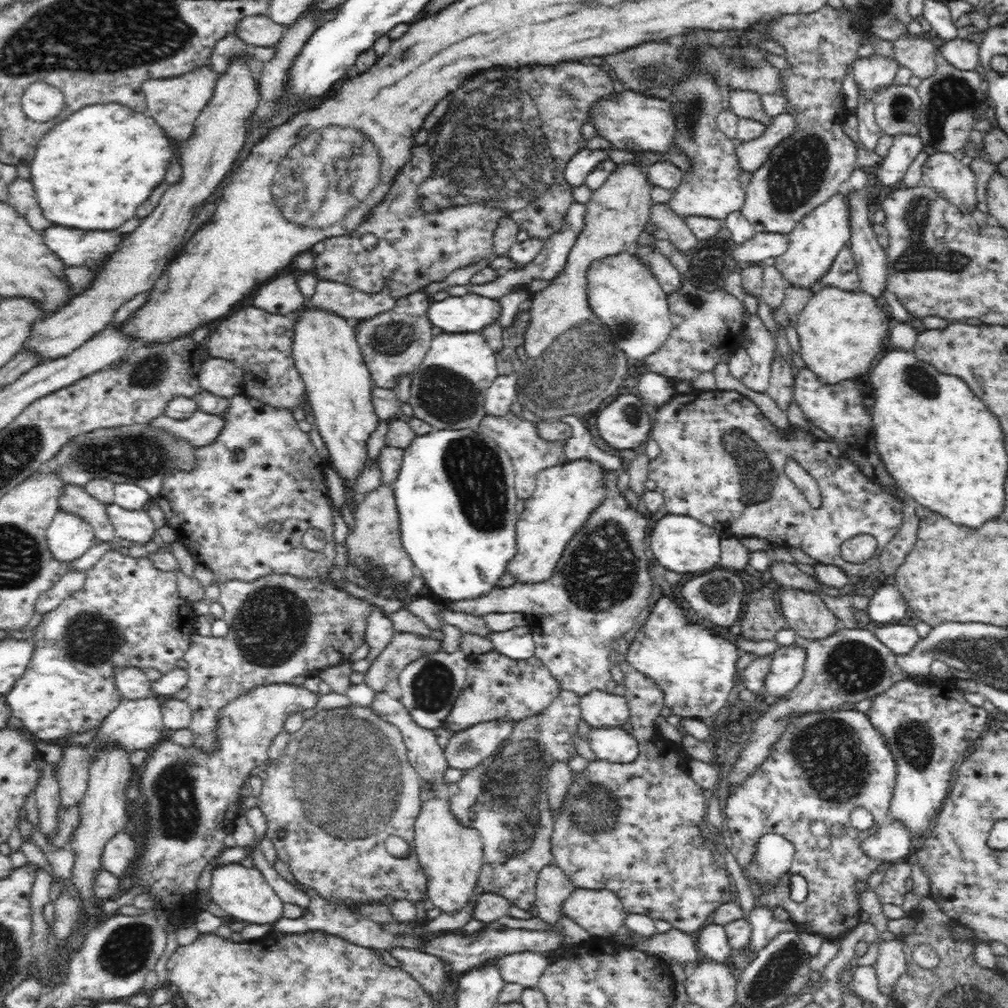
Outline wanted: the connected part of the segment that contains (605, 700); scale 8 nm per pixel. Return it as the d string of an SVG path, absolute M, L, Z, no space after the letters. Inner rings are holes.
M593 690L580 698L581 720L594 728L628 730L629 706L624 696Z

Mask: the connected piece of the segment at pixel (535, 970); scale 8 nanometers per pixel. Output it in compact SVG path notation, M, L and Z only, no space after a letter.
M526 951L497 957L490 963L497 964L506 983L518 983L525 988L535 988L550 959L542 953Z

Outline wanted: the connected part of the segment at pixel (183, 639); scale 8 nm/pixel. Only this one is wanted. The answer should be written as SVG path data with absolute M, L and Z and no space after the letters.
M116 549L106 551L86 572L82 588L68 594L60 606L42 615L42 621L32 635L36 646L29 667L15 682L15 688L5 696L11 716L20 718L30 735L45 742L61 742L88 733L100 726L123 698L116 686L115 674L118 671L136 667L147 672L155 668L166 674L177 668L176 662L183 658L191 643L190 636L196 634L196 617L192 604L177 588L174 571L156 568L149 555L130 557Z

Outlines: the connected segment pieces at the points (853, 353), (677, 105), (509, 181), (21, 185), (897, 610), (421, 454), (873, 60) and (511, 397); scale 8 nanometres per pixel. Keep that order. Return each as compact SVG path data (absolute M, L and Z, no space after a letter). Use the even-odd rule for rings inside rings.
M817 287L798 316L801 357L822 383L834 385L856 380L869 372L874 364L872 360L882 350L882 344L888 338L890 318L889 309L862 290Z
M694 76L676 83L666 99L671 104L671 114L675 116L678 152L688 154L696 164L694 172L686 174L684 182L679 183L680 188L673 190L674 198L668 206L679 218L693 214L723 220L730 213L740 211L746 193L744 184L738 179L741 166L737 142L724 133L720 134L717 116L722 111L722 96L718 94L718 88L708 84L706 76Z
M566 61L555 65L531 65L530 67L494 67L475 73L463 81L460 90L452 94L446 114L438 124L430 130L431 141L423 145L415 145L410 162L407 162L395 176L390 190L385 193L384 200L375 206L352 232L344 235L330 236L324 241L324 252L316 255L315 270L313 274L322 281L334 282L350 286L363 294L380 294L386 280L390 280L390 296L395 299L414 292L424 290L432 283L444 281L454 270L477 264L484 259L493 258L493 236L498 223L508 216L513 216L520 228L527 228L530 236L538 235L543 244L563 228L567 210L575 202L572 197L572 186L565 179L566 163L581 150L587 148L588 139L584 138L581 128L590 121L588 113L596 101L610 97L614 94L614 85L608 73L596 65L586 65L581 61ZM362 234L374 234L378 238L378 245L372 252L366 252L360 244Z
M16 177L8 185L8 192L7 203L14 207L16 212L22 215L34 230L42 232L53 225L43 215L43 210L39 207L31 181Z
M884 585L875 590L874 595L869 600L868 614L874 624L882 622L882 624L889 625L892 623L899 623L900 620L906 618L906 614L909 611L907 600L903 597L903 594L897 589L895 585Z
M435 429L425 435L414 437L403 449L402 466L395 481L390 484L394 491L395 503L399 512L399 526L401 529L401 543L408 553L414 568L420 572L424 584L437 594L442 600L472 600L486 596L488 592L498 587L500 577L507 573L507 564L517 552L516 524L519 514L516 513L516 501L519 499L515 491L515 470L508 453L483 433L471 429Z
M875 53L868 58L858 58L853 62L855 83L859 88L871 92L892 84L901 64L892 57L884 57Z
M519 373L496 377L487 389L485 397L485 415L501 417L510 412L510 406L517 398L517 380Z

